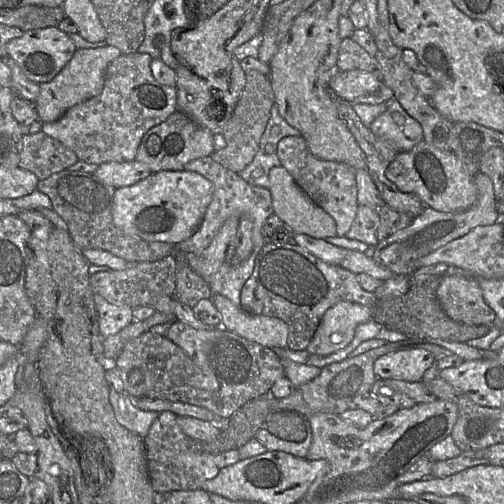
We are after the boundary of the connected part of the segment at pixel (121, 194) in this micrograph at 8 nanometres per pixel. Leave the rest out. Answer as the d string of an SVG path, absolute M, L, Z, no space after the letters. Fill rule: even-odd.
M186 169L155 172L136 184L115 190L113 222L130 236L177 245L197 230L213 193L213 183L197 172Z

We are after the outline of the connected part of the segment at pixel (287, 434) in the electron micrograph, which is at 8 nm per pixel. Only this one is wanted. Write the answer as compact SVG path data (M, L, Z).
M273 410L265 425L272 435L286 441L300 443L307 435L307 418L295 411Z

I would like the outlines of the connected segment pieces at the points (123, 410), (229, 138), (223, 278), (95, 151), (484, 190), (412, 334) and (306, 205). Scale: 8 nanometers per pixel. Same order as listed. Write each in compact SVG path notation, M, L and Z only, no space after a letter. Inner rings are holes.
M112 388L109 391L109 400L117 421L143 439L159 416L158 412L141 410L134 405L134 399L129 395L120 394Z
M253 69L245 71L245 74L244 89L222 133L226 146L210 155L214 161L236 173L242 171L254 159L274 105L274 92L269 75Z
M254 252L244 261L238 264L224 264L214 275L209 284L213 293L220 293L240 306L241 290L245 282L251 276L256 256L259 252Z
M147 53L121 54L108 65L104 86L99 95L69 108L56 121L43 123L40 131L61 142L77 155L78 160L87 163L100 165L105 162L135 160L145 133L177 110L176 87L163 85L153 77L151 61L152 57Z
M479 172L474 177L477 188L477 200L468 209L457 213L445 213L425 206L423 212L412 223L389 237L378 242L372 248L371 257L380 266L390 269L394 274L410 276L416 270L416 261L447 243L467 235L478 226L490 226L496 223L499 213L496 209L497 198L492 180Z
M430 277L423 284L411 285L404 295L377 300L372 309L372 318L382 327L402 333L410 340L442 339L467 343L469 340L486 336L493 325L467 325L452 320L442 310L436 297L441 278Z
M283 166L272 167L268 178L274 214L292 233L303 233L318 239L337 236L334 219L309 198Z

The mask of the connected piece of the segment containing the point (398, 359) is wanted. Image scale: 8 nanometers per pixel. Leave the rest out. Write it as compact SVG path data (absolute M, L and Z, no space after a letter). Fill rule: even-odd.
M427 350L399 351L378 358L374 363L374 373L379 379L420 382L435 361L434 355Z

